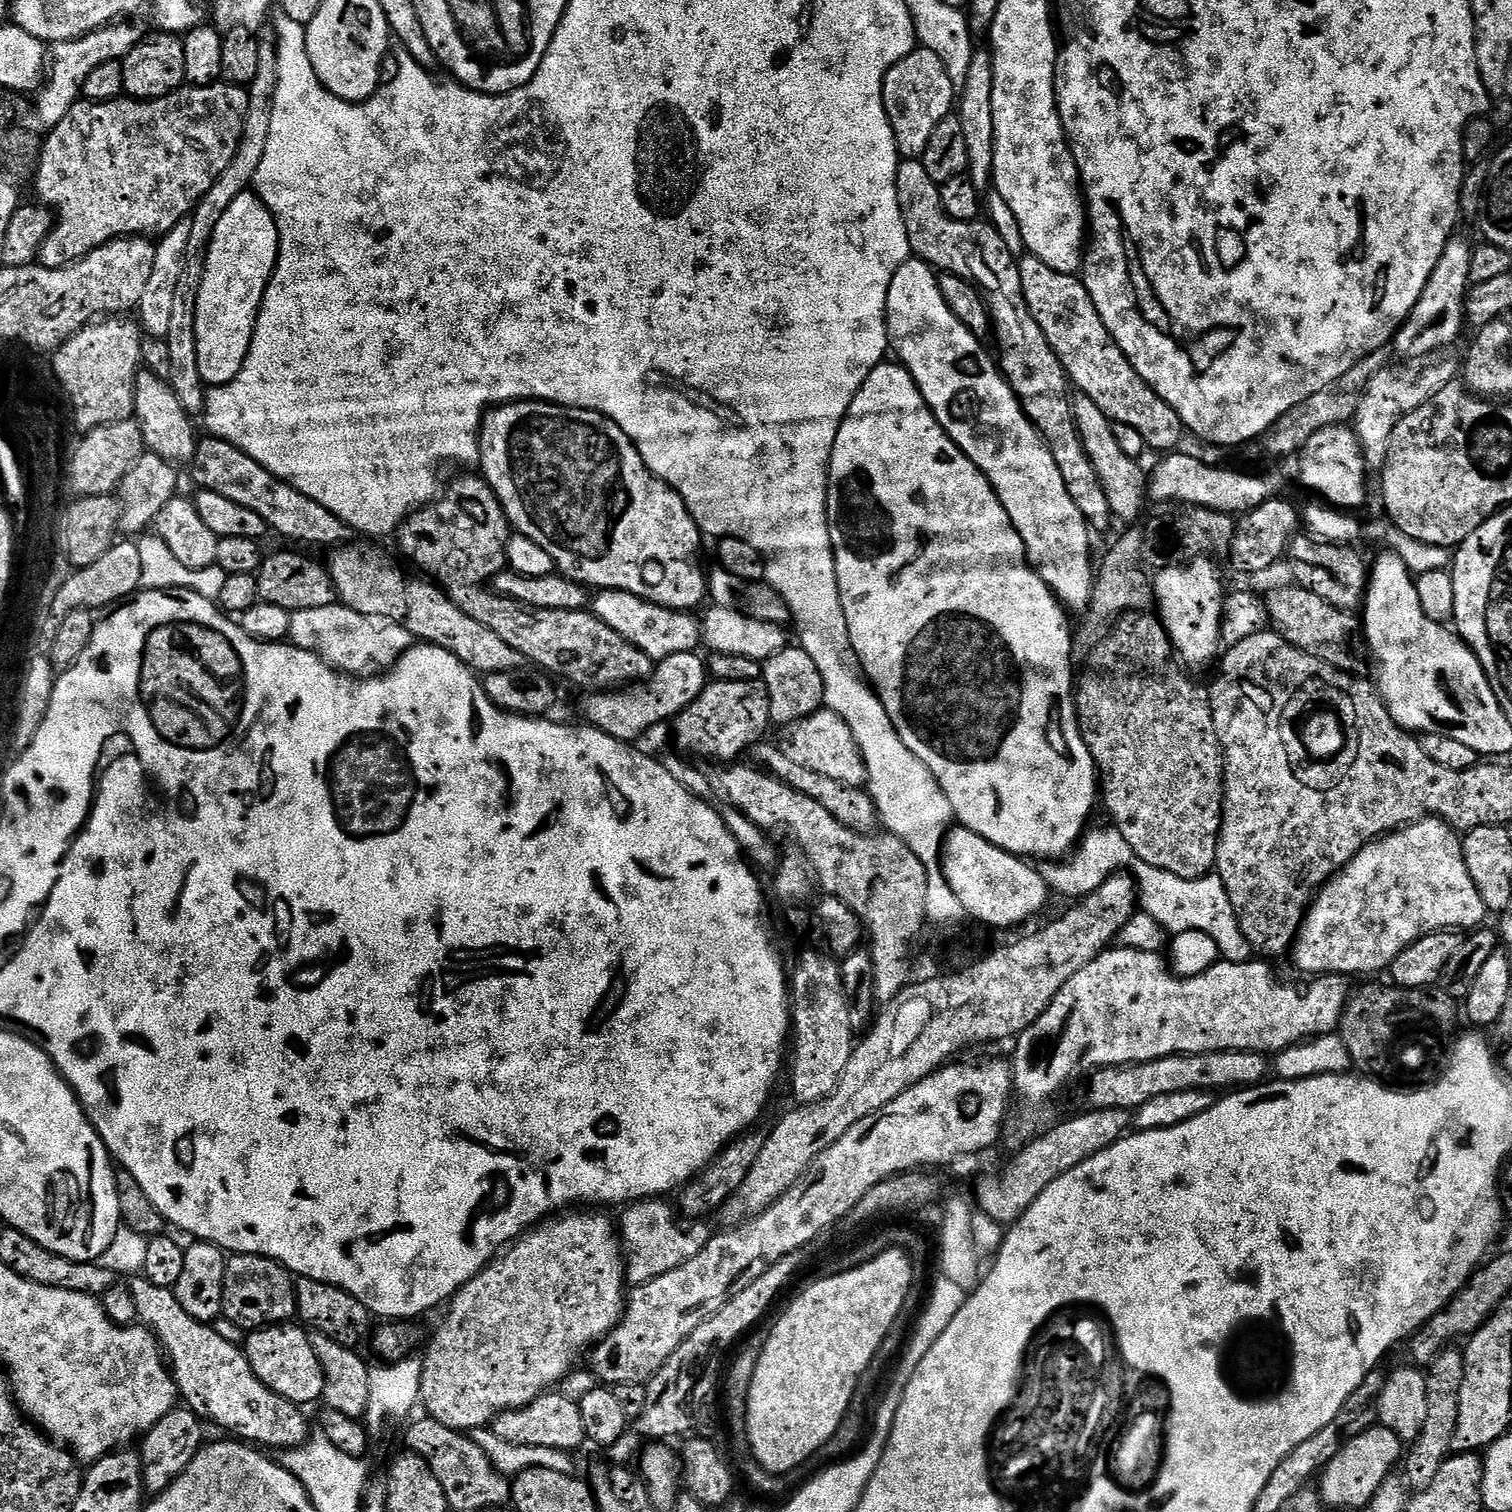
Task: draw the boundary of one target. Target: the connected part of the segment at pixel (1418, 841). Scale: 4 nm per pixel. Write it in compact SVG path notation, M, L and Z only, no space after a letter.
M1425 818L1414 824L1407 825L1399 830L1393 830L1387 836L1381 836L1379 840L1373 840L1362 850L1358 850L1355 858L1347 866L1340 869L1319 892L1316 893L1308 911L1304 914L1304 920L1300 923L1300 930L1296 933L1295 941L1290 949L1290 957L1296 963L1296 968L1304 974L1353 974L1352 972L1380 972L1387 969L1415 940L1423 936L1429 936L1432 932L1445 930L1475 930L1485 923L1486 909L1482 898L1478 894L1478 886L1474 886L1474 878L1470 878L1470 870L1466 870L1464 861L1464 846L1456 829L1450 827L1445 820L1439 818Z

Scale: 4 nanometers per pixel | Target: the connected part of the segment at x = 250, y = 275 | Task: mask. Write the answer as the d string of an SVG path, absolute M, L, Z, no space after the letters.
M247 190L238 194L222 218L213 226L208 242L204 264L204 276L197 294L197 310L194 318L194 334L198 342L198 374L202 374L205 385L215 386L230 382L242 370L246 354L250 350L252 332L256 329L256 315L268 289L272 271L276 269L276 256L280 253L280 239L274 218L255 191Z

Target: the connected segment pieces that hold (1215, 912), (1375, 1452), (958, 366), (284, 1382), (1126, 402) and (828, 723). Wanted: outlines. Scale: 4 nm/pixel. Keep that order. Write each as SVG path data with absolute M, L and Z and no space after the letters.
M1115 826L1107 827L1087 831L1066 861L1037 863L1037 872L1051 893L1074 898L1073 900L1083 900L1102 886L1109 877L1131 870L1137 884L1139 907L1152 916L1164 931L1173 935L1184 932L1209 934L1210 938L1214 938L1225 963L1245 964L1250 961L1254 954L1252 947L1237 926L1237 916L1220 876L1211 872L1201 879L1186 879L1150 866L1149 863L1138 860L1130 844Z
M1373 1426L1366 1429L1358 1438L1348 1441L1343 1450L1324 1467L1319 1477L1318 1491L1320 1499L1329 1509L1360 1508L1367 1509L1369 1502L1375 1496L1384 1481L1393 1475L1392 1467L1402 1460L1402 1441L1394 1430L1383 1426Z
M910 258L896 271L890 282L888 338L891 351L896 351L895 359L908 369L922 398L926 398L946 434L968 455L970 462L978 466L995 490L1006 514L1010 514L1010 522L1014 522L1024 543L1028 563L1036 569L1065 609L1073 613L1087 613L1092 603L1094 583L1094 560L1092 564L1092 556L1088 553L1090 525L1078 506L1074 506L1074 498L1070 498L1070 490L1066 490L1066 482L1062 482L1062 473L1058 470L1058 462L1054 462L1054 454L1050 454L1048 445L1020 409L1020 401L1004 380L997 361L993 357L991 360L981 340L966 330L958 318L954 318L950 306L946 306L946 298L942 298L937 273L924 260Z
M295 1323L273 1324L257 1328L247 1333L243 1341L244 1357L250 1362L254 1374L270 1390L282 1398L301 1406L309 1406L324 1395L323 1368L308 1341L308 1332L303 1327L295 1328Z
M1024 254L1019 257L1020 277L1022 278L1022 294L1028 303L1030 314L1038 326L1042 326L1042 334L1050 342L1050 346L1058 354L1062 366L1068 372L1068 379L1073 385L1080 387L1079 391L1085 396L1094 398L1098 410L1106 414L1108 419L1133 427L1144 439L1149 449L1157 448L1158 453L1167 454L1181 447L1186 436L1184 424L1178 414L1166 401L1160 397L1151 386L1134 370L1134 366L1126 358L1126 354L1116 345L1116 340L1106 330L1090 294L1086 290L1083 279L1071 272L1050 270L1046 262L1036 256Z
M821 710L810 714L804 720L791 725L784 736L783 755L790 762L804 766L814 774L824 774L834 782L860 786L865 783L864 759L858 750L858 742L854 742L854 734L850 726L836 712Z

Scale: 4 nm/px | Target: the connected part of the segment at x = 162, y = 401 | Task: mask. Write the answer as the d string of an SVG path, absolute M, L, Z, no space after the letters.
M147 370L136 373L134 418L140 423L149 453L161 456L164 460L170 460L176 466L187 465L194 458L198 443L198 435L196 436L195 430L192 429L194 420L182 406L182 402L178 402L171 384L165 382L161 377L160 380L154 373L147 372Z

